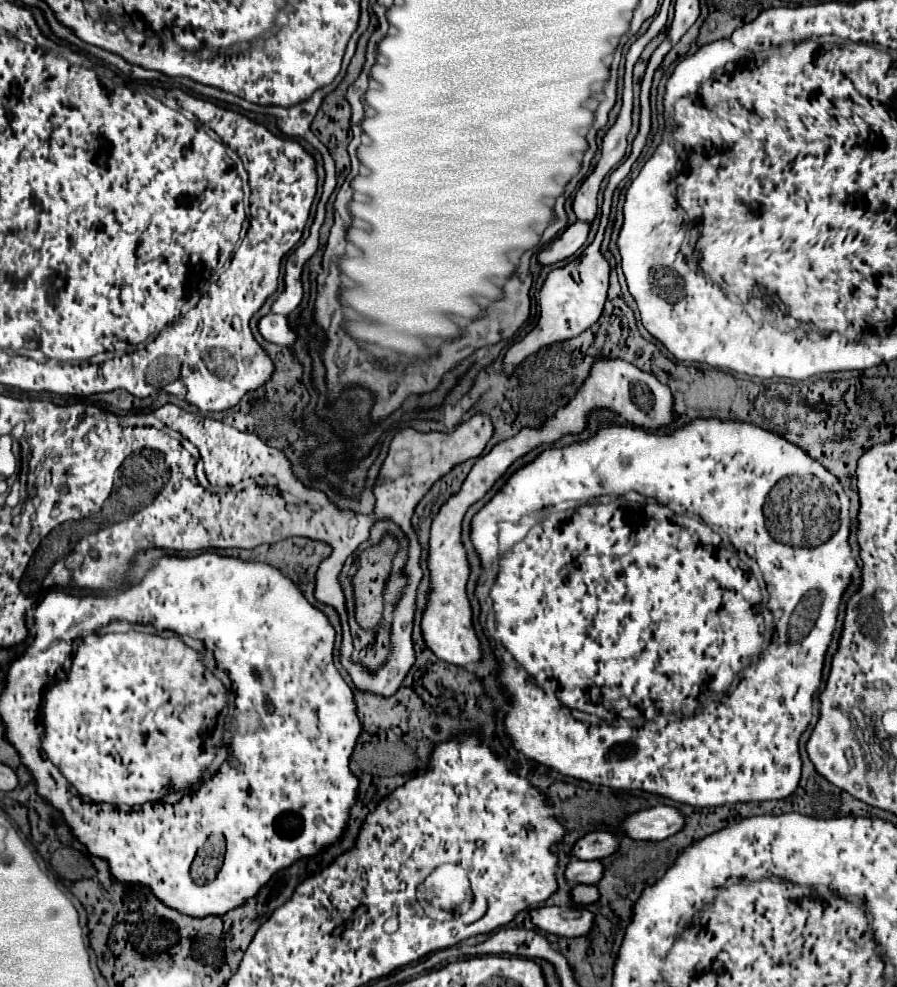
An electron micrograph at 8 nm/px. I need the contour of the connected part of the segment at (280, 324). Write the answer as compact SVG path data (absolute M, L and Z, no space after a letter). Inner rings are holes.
M267 313L265 317L259 319L257 327L259 327L259 333L263 335L263 339L267 339L275 345L285 347L285 345L291 345L295 341L295 333L289 329L287 319L283 315Z

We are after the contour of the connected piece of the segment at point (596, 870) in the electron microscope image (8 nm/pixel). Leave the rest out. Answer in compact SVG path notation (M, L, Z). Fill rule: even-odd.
M575 859L567 865L565 877L567 881L573 883L587 883L587 885L597 885L597 881L601 881L601 873L603 873L603 865L601 861L581 861Z

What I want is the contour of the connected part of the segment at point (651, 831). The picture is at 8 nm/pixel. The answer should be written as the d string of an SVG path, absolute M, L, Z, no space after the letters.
M657 805L639 813L633 813L621 825L623 833L633 839L647 839L647 841L663 841L673 833L679 833L685 827L685 817L681 811L669 805Z

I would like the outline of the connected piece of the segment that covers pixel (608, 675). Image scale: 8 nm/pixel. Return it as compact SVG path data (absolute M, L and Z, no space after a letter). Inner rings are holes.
M697 419L697 421L693 421L693 423L691 423L691 425L687 425L687 427L681 427L681 429L677 429L677 431L675 431L675 433L671 433L671 435L669 435L669 437L665 437L665 435L663 435L663 433L647 433L647 431L643 431L643 429L639 429L639 427L621 427L621 425L603 425L603 429L599 429L599 433L597 433L597 435L595 435L595 437L591 437L591 439L587 439L587 441L583 441L583 443L575 443L575 445L571 445L571 447L553 447L553 449L547 449L547 451L543 451L543 453L541 453L541 455L539 455L539 457L537 457L537 459L535 459L535 461L533 461L533 463L529 463L529 465L525 465L525 467L523 467L523 469L519 469L519 471L517 471L517 473L515 473L515 475L511 475L511 477L509 477L509 481L507 481L507 483L505 483L505 487L503 487L503 489L501 489L501 491L499 491L499 493L497 493L497 495L495 495L495 497L493 497L493 499L491 499L491 501L489 501L489 503L487 503L487 505L485 505L485 507L483 507L483 509L481 509L481 511L479 511L479 513L477 513L477 515L475 515L475 517L473 517L473 523L471 523L471 543L473 543L473 545L475 545L475 549L477 549L477 553L479 553L479 557L481 557L481 561L483 561L483 567L485 567L485 569L491 569L491 571L495 571L495 569L497 569L497 557L501 557L501 551L502 551L502 552L504 552L504 551L507 551L507 550L509 550L509 549L510 549L510 548L511 548L511 547L512 547L512 545L513 545L513 544L515 544L515 543L517 543L517 542L519 542L519 541L521 541L521 540L522 540L522 539L523 539L523 541L521 541L521 543L517 543L517 545L515 545L515 547L513 547L513 549L511 549L511 551L509 551L509 553L505 553L505 555L503 555L503 557L501 557L501 561L499 561L499 563L501 563L501 573L499 573L499 579L497 579L497 583L495 583L495 585L493 585L493 589L491 589L491 599L493 599L493 609L495 609L495 615L497 615L497 635L495 635L495 637L497 637L497 639L501 639L501 641L503 641L503 645L505 645L505 647L507 647L507 649L509 649L509 653L511 653L511 655L513 655L513 657L515 657L515 661L517 661L517 663L519 663L519 667L521 667L521 669L525 669L525 671L527 671L527 673L529 673L529 675L531 675L531 677L533 677L533 679L537 679L537 681L541 681L541 683L543 683L543 685L545 685L545 687L547 687L547 689L551 689L551 691L555 691L555 695L557 695L557 697L559 697L559 701L561 701L561 703L563 703L563 705L565 705L565 707L569 707L569 709L583 709L583 711L587 711L587 713L593 713L593 715L597 715L597 717L599 717L599 719L605 719L605 721L613 721L613 719L617 719L617 717L623 717L623 719L637 719L637 717L643 717L643 719L645 719L645 723L647 723L647 727L633 727L633 729L631 729L631 733L625 733L625 729L621 729L621 727L607 727L607 725L587 725L587 723L583 723L583 721L579 721L579 719L575 719L575 717L573 717L573 713L569 713L569 709L561 709L561 705L557 705L557 697L549 697L549 693L545 693L545 689L541 689L541 685L537 685L537 681L533 681L533 685L525 685L525 689L517 689L517 701L515 701L515 703L513 703L513 709L511 709L511 713L509 713L509 715L507 715L507 721L505 721L505 727L507 727L507 729L509 729L509 737L511 737L511 739L513 739L513 745L515 745L515 749L517 749L517 751L519 751L519 753L523 753L523 755L525 755L525 757L529 757L529 759L533 759L533 761L537 761L537 763L541 763L541 765L547 765L547 767L551 767L551 769L557 769L557 771L559 771L559 773L563 773L563 775L569 775L569 777L575 777L575 779L583 779L583 781L589 781L589 783L597 783L597 785L607 785L607 787L611 787L611 789L623 789L623 791L633 791L633 789L643 789L643 791L649 791L649 793L659 793L659 795L663 795L663 797L669 797L669 799L673 799L673 801L679 801L679 803L689 803L689 805L697 805L697 807L717 807L717 805L725 805L725 803L741 803L741 801L767 801L767 799L785 799L785 797L789 797L789 795L791 795L791 793L793 793L793 791L795 791L795 789L797 789L797 785L799 785L799 779L801 779L801 771L799 771L799 769L801 769L801 763L799 763L799 737L801 737L801 733L803 733L803 731L805 731L805 729L807 729L807 725L809 725L809 721L811 721L811 707L813 707L813 693L815 693L815 691L817 691L817 687L819 687L819 683L821 683L821 671L823 671L823 659L825 659L825 651L827 651L827 647L829 647L829 641L831 641L831 635L833 635L833 631L835 631L835 623L837 623L837 607L839 607L839 601L841 601L841 597L843 597L843 593L845 593L845 589L847 589L847 585L849 585L849 581L851 581L851 573L853 573L853 571L855 571L855 567L857 567L857 563L855 563L855 559L853 559L853 557L851 557L851 547L849 547L849 541L847 541L847 537L849 537L849 501L847 501L847 497L845 497L845 493L843 493L843 487L841 487L841 485L839 485L839 481L837 481L837 477L833 477L833 475L831 475L831 473L829 473L829 471L827 471L827 469L825 469L825 467L823 467L823 465L819 465L819 463L817 463L817 461L813 461L813 459L811 459L811 457L809 457L809 455L807 455L807 453L805 453L805 451L801 451L801 449L799 449L799 447L795 447L795 445L793 445L793 443L789 443L789 441L785 441L785 439L783 439L783 437L779 437L779 435L775 435L775 433L769 433L769 431L763 431L763 429L761 429L761 427L755 427L755 425L749 425L749 423L739 423L739 421L719 421L719 419L709 419L709 421L707 421L707 419ZM807 473L811 473L811 475L815 475L815 477L819 477L819 479L821 479L821 481L823 481L823 485L827 485L827 487L829 487L829 489L833 489L833 491L835 491L835 493L837 493L837 495L839 495L839 501L841 501L841 525L839 525L839 529L837 529L837 533L835 533L835 535L833 535L833 537L831 537L831 539L827 539L827 541L825 541L825 543L823 543L823 545L817 545L817 547L789 547L789 545L783 545L783 543L779 543L779 541L775 541L775 539L773 539L773 537L771 537L771 535L769 535L769 531L767 531L767 527L765 527L765 515L763 515L763 505L765 505L765 499L767 499L767 495L769 495L769 491L771 491L771 489L773 489L773 487L775 487L775 485L777 485L777 483L779 483L779 481L781 481L781 479L783 479L783 477L789 477L789 475L799 475L799 477L803 477L803 475L807 475ZM631 489L633 489L633 491L637 491L637 493L639 493L639 495L643 495L643 497L647 497L647 499L655 499L655 503L653 503L653 505L647 505L647 507L643 507L643 509L633 509L633 511L627 511L627 509L619 509L619 505L617 505L617 503L611 503L611 505L606 505L606 504L608 504L608 503L609 503L609 501L610 501L610 498L609 498L609 497L613 497L613 495L625 495L625 493L629 493L629 491L631 491ZM575 501L577 501L577 503L589 503L589 501L590 501L590 504L597 504L597 503L598 503L598 504L604 504L604 505L595 505L595 507L589 507L589 505L583 505L583 507L579 507L579 509L577 509L577 508L578 508L578 506L577 506L577 505L576 505L576 502L575 502ZM553 506L554 506L554 507L559 507L559 508L558 508L558 509L557 509L557 511L564 511L564 512L566 512L566 511L569 511L569 510L570 510L570 511L571 511L571 513L569 513L569 517L567 517L567 519L561 519L561 513L551 513L551 515L549 515L549 517L543 517L543 519L541 519L541 521L539 521L539 523L537 523L537 525L535 525L535 523L536 523L536 521L537 521L537 511L539 511L539 510L541 510L541 509L546 509L546 508L552 508L552 507L553 507ZM692 511L693 511L693 513L697 513L697 516L698 516L698 517L699 517L699 518L700 518L700 519L701 519L701 520L703 520L703 521L704 521L704 522L705 522L705 523L707 523L707 525L705 525L705 523L703 523L703 521L699 521L699 519L691 519L691 517L687 517L687 515L683 515L683 514L685 514L685 513L688 513L688 512L692 512ZM709 525L713 525L713 527L719 527L719 529L721 529L721 531L723 531L723 533L727 533L727 537L729 537L729 541L731 541L731 545L733 545L733 547L731 547L731 548L732 548L732 549L733 549L733 550L735 550L735 549L737 549L737 551L743 551L743 553L747 553L747 555L749 555L749 557L751 557L751 559L753 559L753 561L755 561L755 563L757 563L757 565L759 565L759 569L761 569L761 573L763 573L763 577L765 577L765 583L767 583L767 591L769 591L769 603L767 603L767 609L769 609L769 611L771 611L771 613L773 613L773 617L775 617L775 631L773 631L773 639L771 639L771 643L769 643L769 645L767 645L767 647L765 647L765 649L763 649L763 635L761 635L761 629L763 629L763 627L761 627L761 619L759 619L759 617L755 617L755 613L753 613L753 611L754 611L754 607L755 607L755 605L757 605L757 604L759 604L759 603L760 603L760 601L761 601L761 599L762 599L762 596L761 596L761 591L760 591L760 587L759 587L759 584L758 584L758 582L757 582L757 580L756 580L756 579L755 579L755 578L754 578L754 576L753 576L753 575L752 575L752 574L751 574L751 573L750 573L750 570L749 570L749 568L748 568L748 567L747 567L747 566L746 566L746 565L745 565L745 564L744 564L744 563L743 563L743 561L741 561L741 559L739 559L739 557L737 557L737 555L733 555L733 553L729 553L729 551L727 551L727 547L725 547L725 545L721 545L721 537L719 537L719 535L717 535L717 533L715 533L715 531L713 531L713 529L711 529L711 527L709 527ZM679 555L683 555L683 557L685 557L685 565L689 565L689 567L685 567L685 571L683 571L683 575L681 575L681 559L679 559Z

